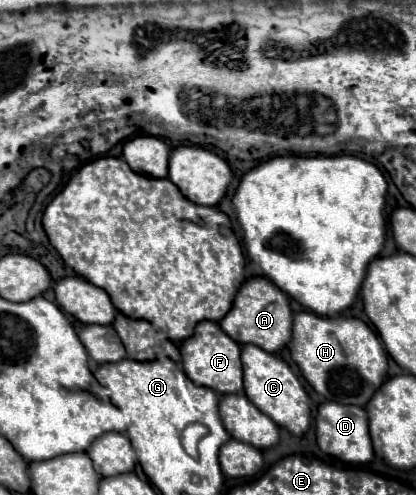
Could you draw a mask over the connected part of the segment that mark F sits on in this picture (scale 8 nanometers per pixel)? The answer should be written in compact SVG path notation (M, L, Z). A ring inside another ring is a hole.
M198 322L194 336L188 338L182 346L182 364L186 376L196 386L212 388L218 394L240 394L242 392L242 364L240 364L240 346L222 332L218 322Z

